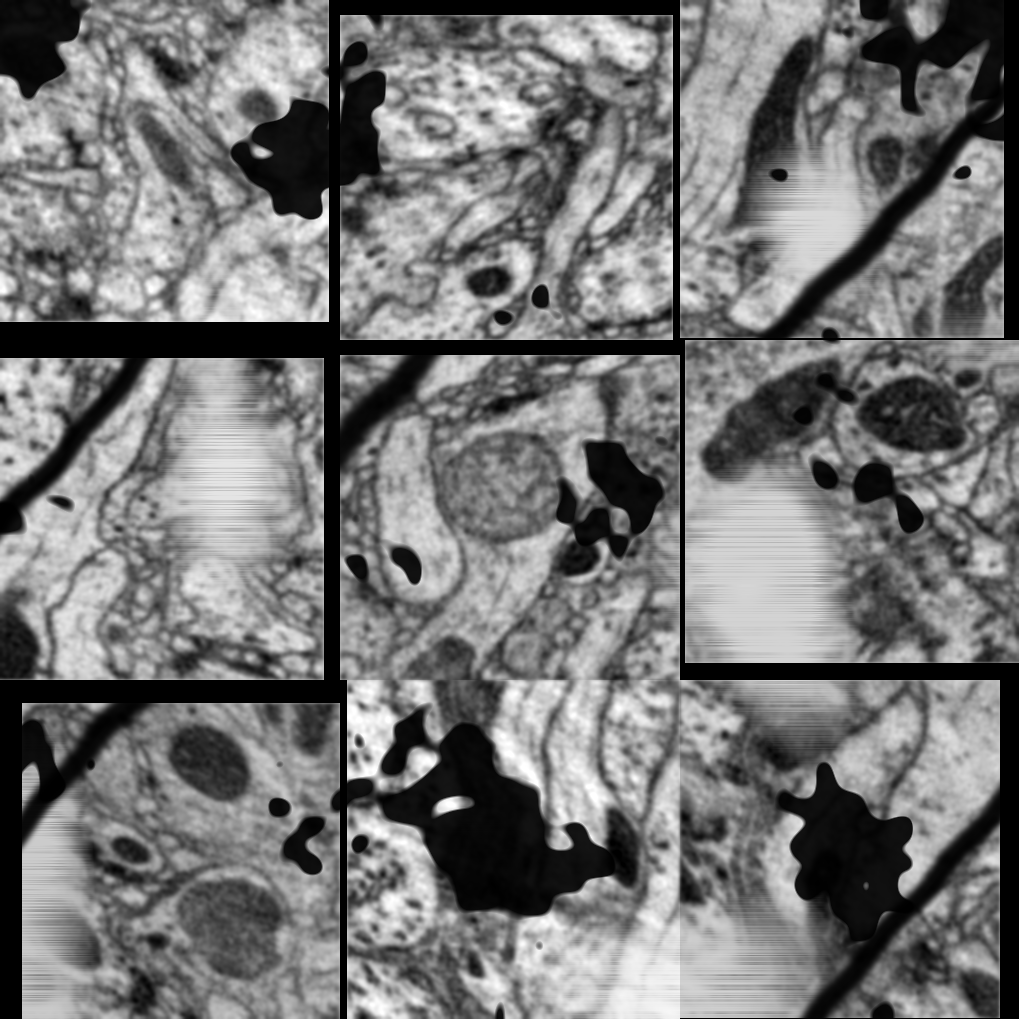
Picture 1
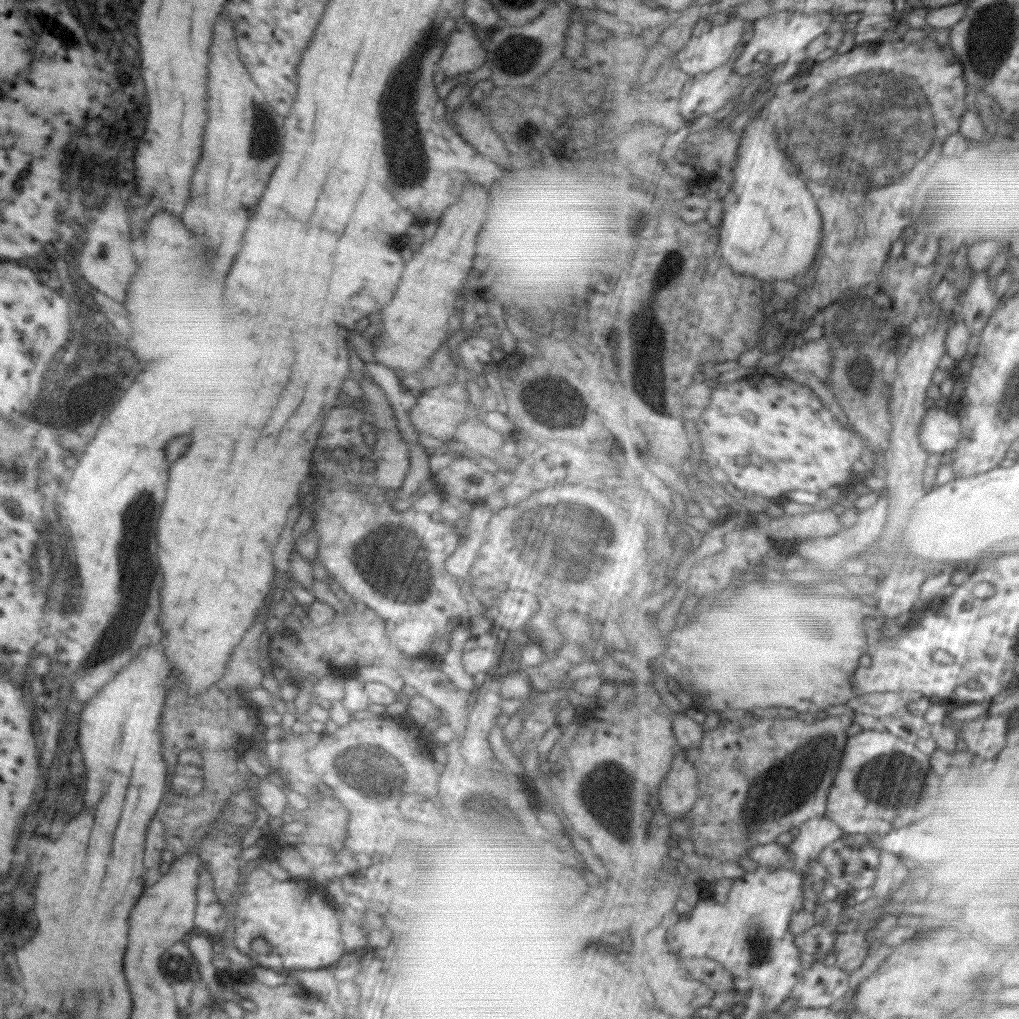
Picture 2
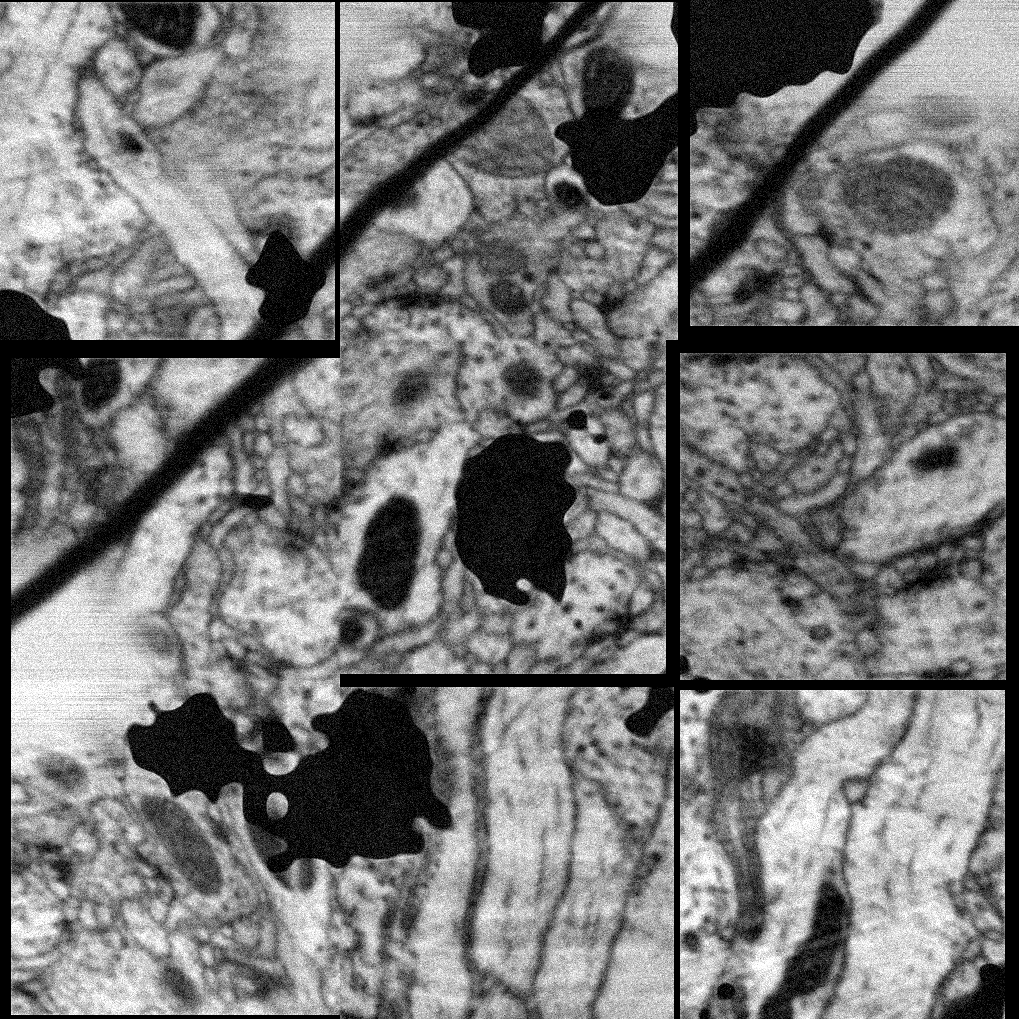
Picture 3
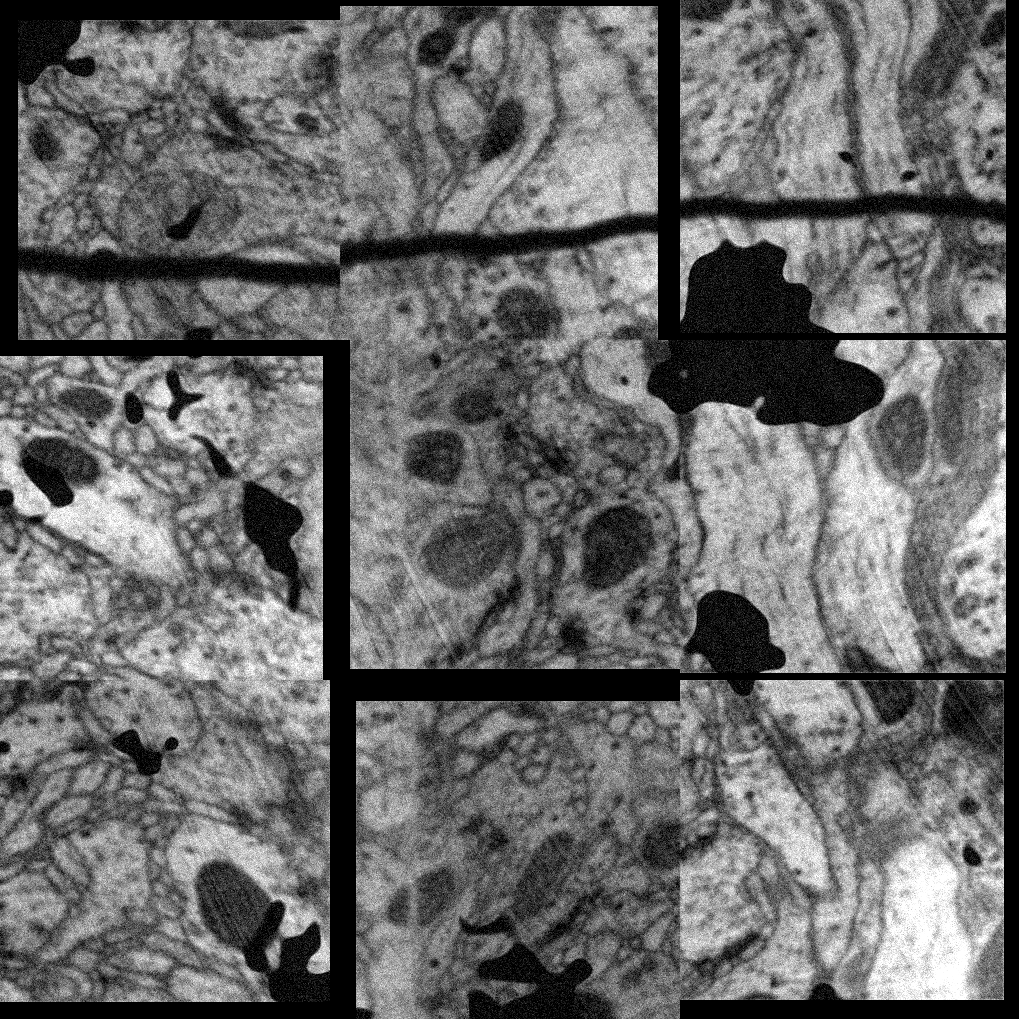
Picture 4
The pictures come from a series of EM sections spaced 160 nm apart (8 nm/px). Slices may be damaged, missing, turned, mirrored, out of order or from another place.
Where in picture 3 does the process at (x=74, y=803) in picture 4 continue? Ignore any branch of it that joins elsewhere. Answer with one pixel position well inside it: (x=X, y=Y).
(x=658, y=530)

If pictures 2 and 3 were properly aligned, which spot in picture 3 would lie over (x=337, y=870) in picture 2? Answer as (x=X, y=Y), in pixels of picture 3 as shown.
(x=321, y=532)

